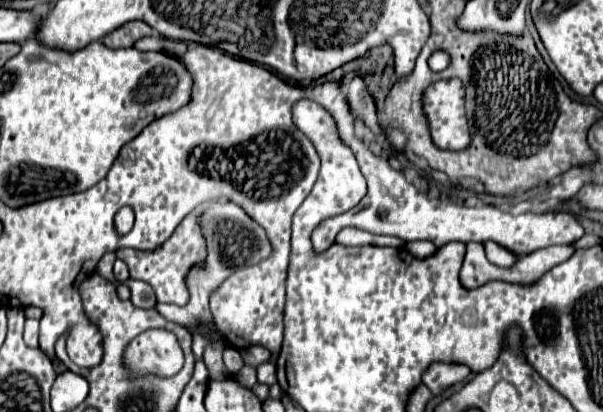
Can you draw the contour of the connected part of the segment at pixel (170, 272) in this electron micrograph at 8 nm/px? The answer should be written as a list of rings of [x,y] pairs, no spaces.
[[[196,211],[190,213],[172,233],[168,241],[164,241],[160,247],[152,251],[136,251],[136,249],[120,249],[118,259],[122,259],[132,279],[146,281],[156,295],[157,302],[174,305],[186,305],[188,303],[188,291],[184,287],[184,275],[188,273],[188,267],[192,263],[198,263],[204,259],[204,239],[200,235],[200,229],[196,225]]]

